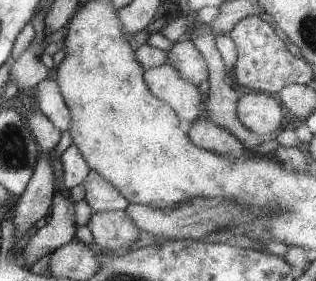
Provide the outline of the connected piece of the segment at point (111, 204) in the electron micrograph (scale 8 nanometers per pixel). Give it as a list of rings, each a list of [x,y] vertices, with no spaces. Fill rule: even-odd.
[[[90,170],[89,176],[82,184],[86,190],[84,200],[92,209],[93,214],[97,212],[125,211],[130,204],[116,187],[113,187],[96,171]]]

